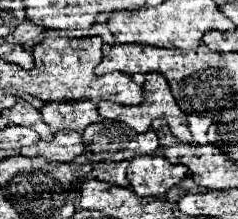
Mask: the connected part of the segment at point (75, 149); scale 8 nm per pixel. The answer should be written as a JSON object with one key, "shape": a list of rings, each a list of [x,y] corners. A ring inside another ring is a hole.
{"shape":[[[57,132],[53,141],[40,141],[32,147],[23,147],[21,155],[29,158],[42,157],[48,161],[71,162],[84,152],[85,145],[80,134]]]}

